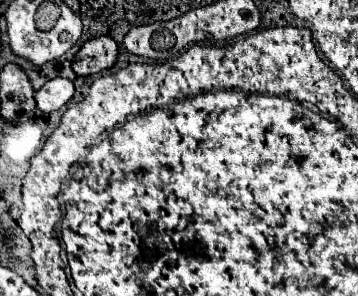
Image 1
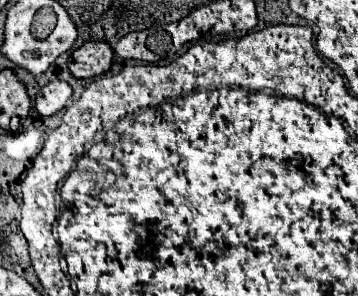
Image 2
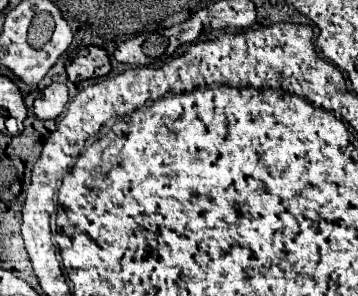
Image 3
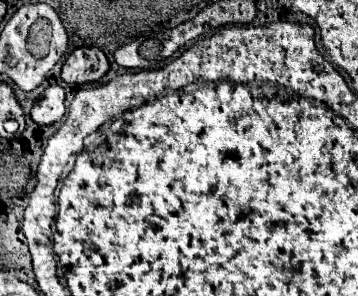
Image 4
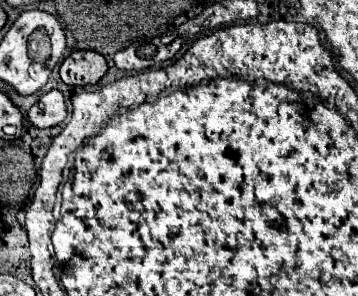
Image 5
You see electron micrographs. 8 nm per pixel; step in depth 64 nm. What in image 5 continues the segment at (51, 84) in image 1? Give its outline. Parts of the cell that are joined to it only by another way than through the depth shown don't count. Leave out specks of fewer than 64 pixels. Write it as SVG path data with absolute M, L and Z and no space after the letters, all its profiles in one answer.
M48 90L28 110L28 120L36 128L50 128L66 118L66 104L60 90Z

